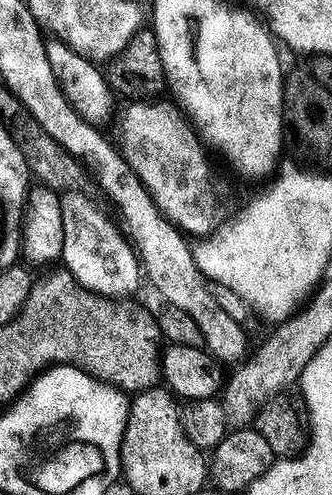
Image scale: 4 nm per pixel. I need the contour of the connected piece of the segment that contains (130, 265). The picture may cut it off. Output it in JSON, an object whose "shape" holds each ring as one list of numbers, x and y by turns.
{"shape":[[67,190,62,193,64,218,64,250,61,257,66,271,83,287,99,296,131,298,139,288,141,261,128,237,83,192]]}

